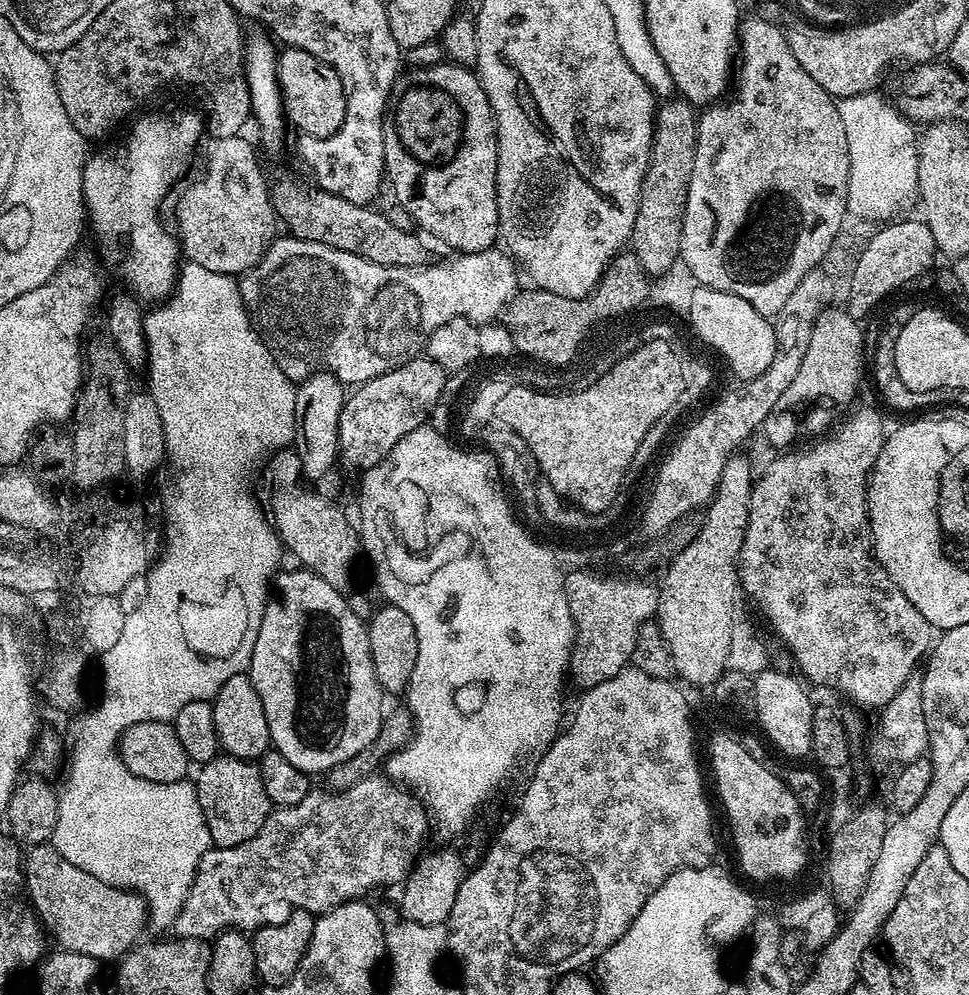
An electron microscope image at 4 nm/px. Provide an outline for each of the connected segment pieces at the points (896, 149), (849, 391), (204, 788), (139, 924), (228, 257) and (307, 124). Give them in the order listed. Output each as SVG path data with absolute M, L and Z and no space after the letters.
M873 90L854 94L850 97L842 97L836 100L836 105L838 106L838 115L842 118L842 127L846 129L846 146L848 147L848 157L850 158L850 166L848 167L848 193L846 194L848 216L852 218L857 216L860 220L880 220L876 222L888 222L899 213L896 212L899 208L904 208L911 200L913 203L913 201L917 199L918 189L916 183L918 182L918 158L920 154L918 151L918 132L915 132L917 129L914 127L913 121L909 120L897 105L895 108L890 101L883 100L878 93L879 91Z
M826 306L818 314L814 322L814 331L810 334L810 347L802 357L802 366L797 376L790 381L790 387L782 393L782 398L778 398L774 410L770 410L762 425L762 433L764 432L765 438L776 447L776 450L787 449L801 438L812 438L817 434L827 433L841 419L842 413L853 407L852 399L860 388L860 375L864 372L864 332L860 329L860 324L861 321L850 315L844 306Z
M218 754L210 762L199 765L197 772L200 773L194 777L196 804L202 806L202 818L206 818L206 830L210 830L213 845L229 848L254 838L254 834L262 830L262 822L266 822L266 818L274 811L262 786L259 763Z
M50 844L33 845L25 855L22 867L25 876L25 893L29 898L33 911L47 933L56 938L57 944L63 951L86 954L101 962L121 959L130 952L139 941L144 926L147 927L147 904L144 897L137 895L131 889L112 887L87 874L77 866L63 858Z
M247 135L230 138L209 139L203 145L204 169L193 184L188 184L180 192L176 200L175 235L183 259L189 264L206 266L206 270L214 270L214 274L226 274L237 278L249 272L266 254L272 241L277 239L278 217L272 205L272 193L269 181L264 181L264 172L256 161L257 145L247 140Z
M285 47L279 53L276 61L276 69L278 70L278 82L280 83L280 93L284 99L284 111L286 120L289 125L292 124L300 132L305 132L305 137L313 140L321 140L327 136L333 136L342 126L342 122L346 118L346 94L344 87L340 81L340 75L326 62L322 62L322 58L318 58L312 52L307 52L304 48Z

